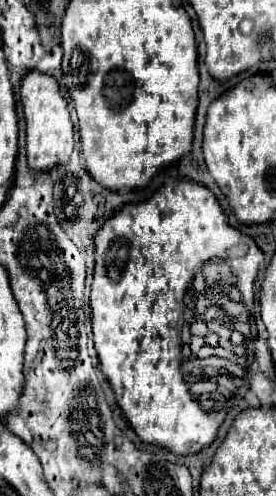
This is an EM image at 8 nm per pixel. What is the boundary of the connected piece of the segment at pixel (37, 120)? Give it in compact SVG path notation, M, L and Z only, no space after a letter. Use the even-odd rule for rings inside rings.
M30 71L22 77L20 97L24 105L26 117L26 153L28 153L28 167L32 171L48 171L58 165L68 163L74 137L72 137L72 119L68 113L66 99L60 93L60 85L52 75Z

